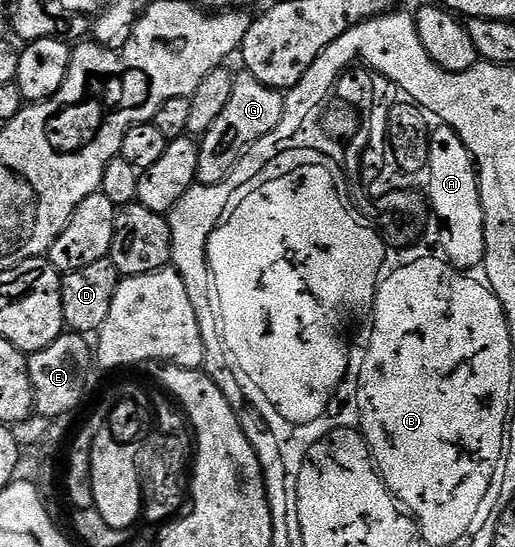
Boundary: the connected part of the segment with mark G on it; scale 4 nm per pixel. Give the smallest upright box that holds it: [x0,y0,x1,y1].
[197,71,285,185]

